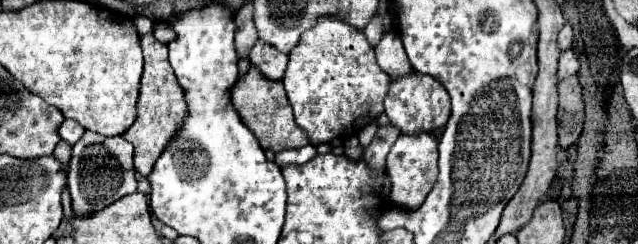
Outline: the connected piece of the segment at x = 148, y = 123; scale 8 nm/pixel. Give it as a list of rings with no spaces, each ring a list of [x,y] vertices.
[[[152,33],[142,37],[142,51],[144,51],[144,75],[140,85],[140,97],[136,103],[136,121],[124,133],[124,137],[134,146],[133,164],[138,173],[144,177],[150,175],[158,155],[166,149],[166,143],[178,133],[182,127],[182,119],[186,119],[186,95],[182,87],[178,87],[176,75],[168,63],[168,45],[160,43]]]

